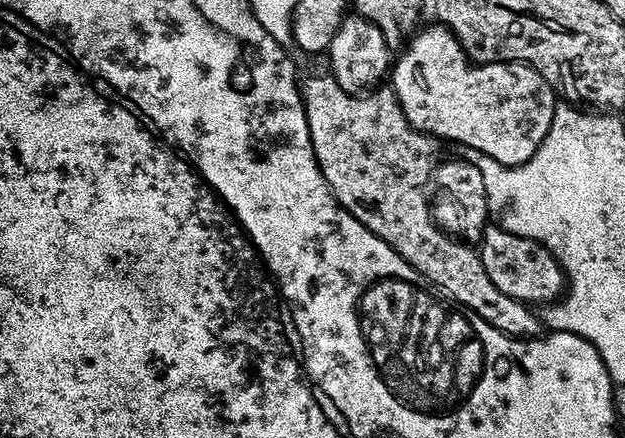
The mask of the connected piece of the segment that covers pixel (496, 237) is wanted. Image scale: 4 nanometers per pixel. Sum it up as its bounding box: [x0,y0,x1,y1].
[477,224,567,304]

